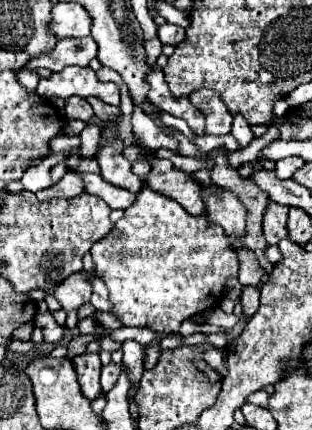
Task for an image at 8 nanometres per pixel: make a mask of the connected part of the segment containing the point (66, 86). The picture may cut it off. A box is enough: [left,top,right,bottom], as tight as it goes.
[37,66,119,106]

